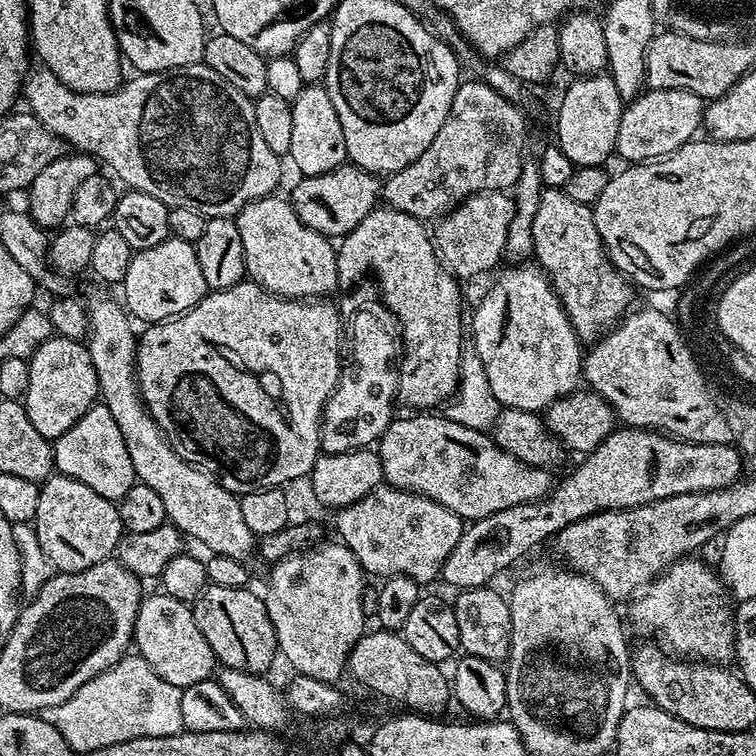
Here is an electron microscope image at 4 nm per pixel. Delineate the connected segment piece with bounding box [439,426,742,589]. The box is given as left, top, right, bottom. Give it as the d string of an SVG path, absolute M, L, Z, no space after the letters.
M617 427L594 451L587 453L584 460L564 481L557 483L551 493L543 500L535 500L522 506L510 506L510 510L498 510L498 514L490 514L481 520L471 521L464 529L464 535L458 538L458 546L450 550L450 558L446 558L444 569L439 579L445 580L450 587L459 589L460 560L468 565L464 568L465 589L483 588L493 583L499 572L507 570L511 564L516 564L531 548L539 546L543 540L551 541L556 533L567 524L578 522L587 516L593 516L601 510L615 510L617 508L637 508L648 504L662 496L677 496L691 492L709 492L719 488L728 488L741 479L741 453L731 443L726 444L689 444L677 440L663 432L647 428Z

